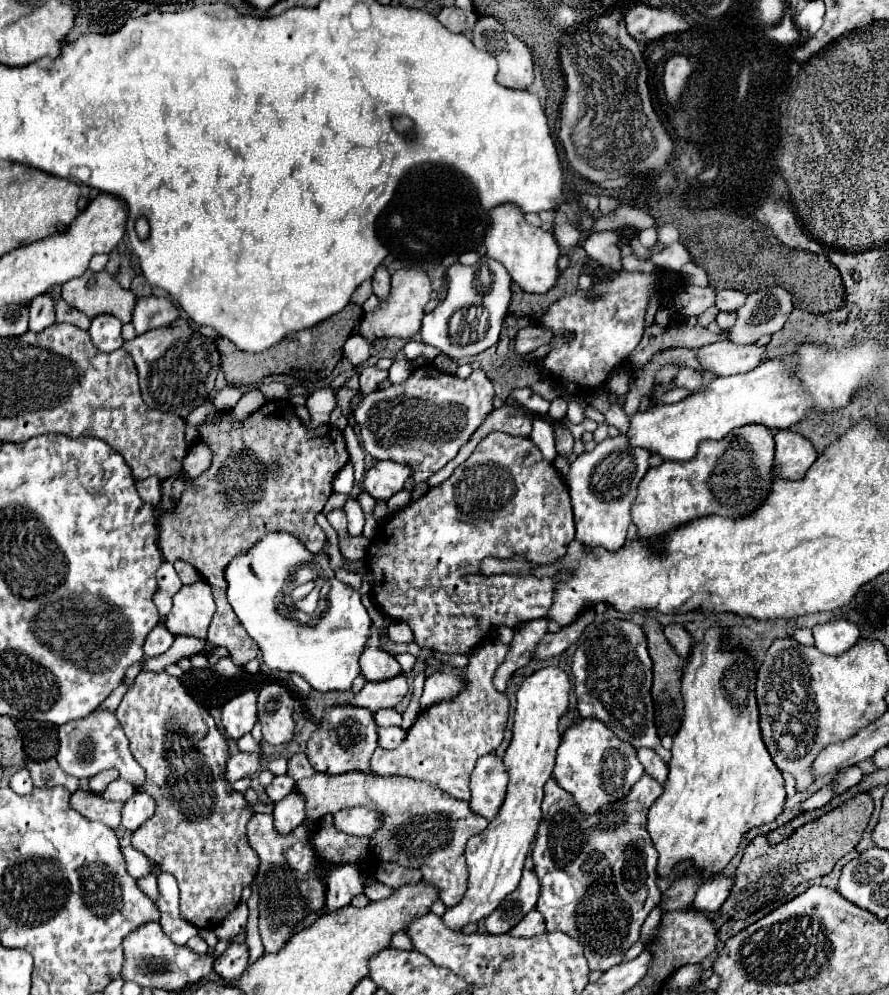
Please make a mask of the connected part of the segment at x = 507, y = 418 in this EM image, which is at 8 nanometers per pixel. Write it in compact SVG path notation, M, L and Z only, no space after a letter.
M501 406L501 408L493 410L485 418L485 422L471 434L469 442L460 448L455 458L449 462L449 466L443 466L437 474L433 474L429 478L429 486L437 486L437 484L441 484L441 480L447 480L453 474L453 470L474 452L481 442L481 438L485 438L489 432L495 432L495 430L501 430L501 432L507 432L513 436L529 436L531 416L525 410L521 410L519 406Z

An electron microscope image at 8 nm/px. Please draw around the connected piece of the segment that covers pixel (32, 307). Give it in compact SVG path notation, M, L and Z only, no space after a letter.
M45 292L31 300L29 304L29 330L31 332L43 332L51 324L55 324L55 296Z

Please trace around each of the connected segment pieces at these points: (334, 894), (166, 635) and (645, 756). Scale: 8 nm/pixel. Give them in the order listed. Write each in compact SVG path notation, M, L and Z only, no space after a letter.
M343 862L343 866L331 864L331 868L323 868L321 880L325 882L325 904L329 912L347 906L355 894L363 892L359 874L357 866L349 866L349 862Z
M159 622L159 626L155 626L151 632L149 632L149 636L147 636L147 640L145 640L145 654L143 654L143 658L141 658L141 662L145 660L145 658L149 658L149 656L159 656L159 654L163 654L171 644L173 644L173 634L165 628L165 624L163 622Z
M641 748L641 750L637 750L637 758L639 758L639 762L643 764L643 768L645 768L645 772L647 772L649 776L653 776L653 778L659 780L659 782L665 782L665 780L667 780L669 768L667 768L667 764L657 756L655 750L651 750L651 748Z

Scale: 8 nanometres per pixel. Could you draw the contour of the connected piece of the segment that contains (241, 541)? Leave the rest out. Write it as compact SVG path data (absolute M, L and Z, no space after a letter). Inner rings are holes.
M269 400L245 420L235 420L229 412L219 412L215 420L197 426L197 436L199 442L207 444L213 452L211 466L197 478L185 476L185 482L191 484L187 488L189 496L181 496L179 504L173 510L167 510L159 516L159 548L165 560L185 560L199 570L203 580L209 582L217 610L209 626L207 642L227 648L231 652L231 660L237 666L245 666L259 654L259 646L249 638L249 634L245 634L245 628L241 626L237 614L225 598L223 566L227 566L235 554L249 550L249 546L253 546L257 538L273 530L293 532L293 536L299 538L309 552L321 552L325 544L325 532L317 526L315 514L323 510L327 498L331 496L331 482L335 474L349 462L349 454L341 430L331 424L305 428L289 400ZM217 488L223 488L225 494L217 496Z

